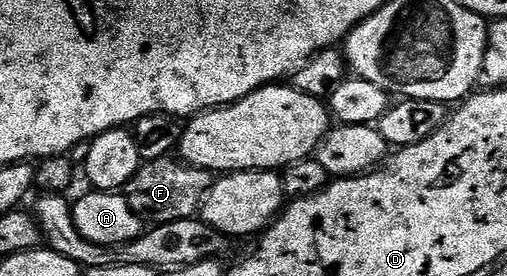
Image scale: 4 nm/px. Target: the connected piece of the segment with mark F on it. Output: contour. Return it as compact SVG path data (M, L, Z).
M169 156L144 162L140 171L124 185L122 193L141 222L159 224L197 217L213 181L213 171L189 166L187 162Z

